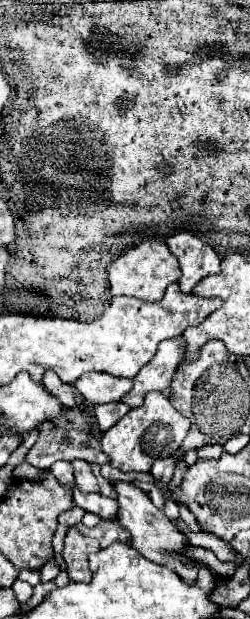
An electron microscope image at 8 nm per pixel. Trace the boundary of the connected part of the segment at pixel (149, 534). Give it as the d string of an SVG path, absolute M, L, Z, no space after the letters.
M117 481L115 483L115 491L117 491L117 503L121 505L121 509L119 509L119 525L125 527L131 533L131 547L137 549L143 557L147 557L147 559L151 559L155 563L169 565L169 569L175 569L175 573L179 573L179 577L183 581L193 585L195 577L197 577L197 571L199 571L199 565L185 565L177 557L169 557L167 555L167 553L183 555L183 551L185 551L185 547L189 543L187 537L183 533L179 533L175 529L175 525L163 515L163 511L159 511L151 503L151 499L141 489L137 489L133 483Z

